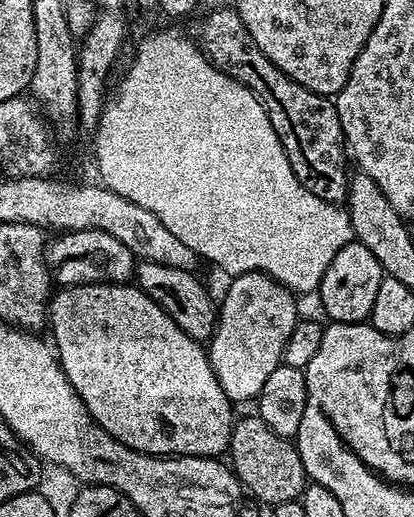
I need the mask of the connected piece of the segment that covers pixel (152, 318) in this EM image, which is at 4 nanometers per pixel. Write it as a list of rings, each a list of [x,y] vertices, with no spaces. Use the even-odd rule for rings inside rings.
[[[132,283],[127,285],[65,285],[57,288],[52,294],[48,306],[48,321],[50,326],[52,325],[53,338],[51,337],[51,340],[54,342],[56,355],[60,358],[60,365],[64,368],[66,379],[70,379],[70,383],[74,387],[74,391],[78,391],[82,403],[86,403],[86,411],[90,411],[94,420],[110,435],[114,435],[114,439],[126,443],[126,447],[131,449],[157,455],[219,458],[229,452],[232,444],[234,403],[228,398],[226,391],[222,391],[222,383],[218,383],[218,379],[214,375],[214,367],[208,358],[207,348],[190,335],[186,335],[186,331],[182,331],[182,327],[178,327],[174,323],[174,319],[170,319],[170,315],[166,315],[166,311],[162,311],[162,307],[158,303],[154,303],[154,299],[150,299],[143,289]]]

